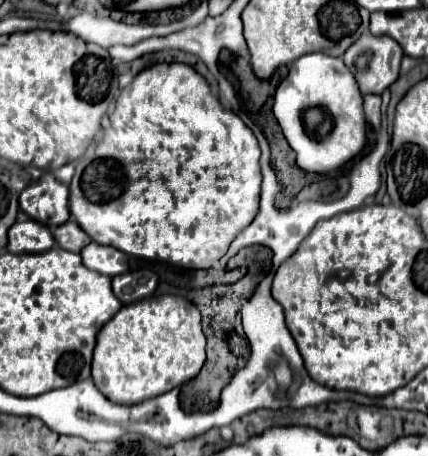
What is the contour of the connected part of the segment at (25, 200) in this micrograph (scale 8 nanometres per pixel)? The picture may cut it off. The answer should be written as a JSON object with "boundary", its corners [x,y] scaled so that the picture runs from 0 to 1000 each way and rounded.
{"boundary":[[[103,379],[47,423],[47,463],[107,498],[136,498],[164,480],[159,410],[121,379]]]}

